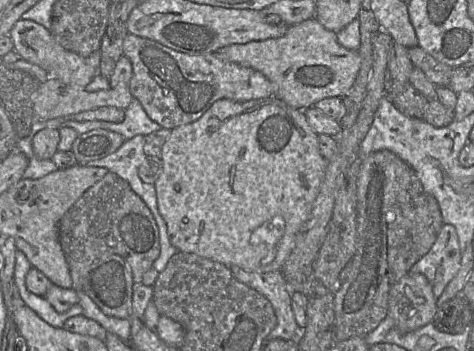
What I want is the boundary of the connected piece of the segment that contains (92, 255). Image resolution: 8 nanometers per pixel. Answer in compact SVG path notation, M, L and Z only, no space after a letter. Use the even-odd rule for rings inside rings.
M109 171L63 215L58 235L76 292L84 290L82 274L102 257L121 256L131 267L134 284L138 284L160 254L159 230L150 209L126 180Z

